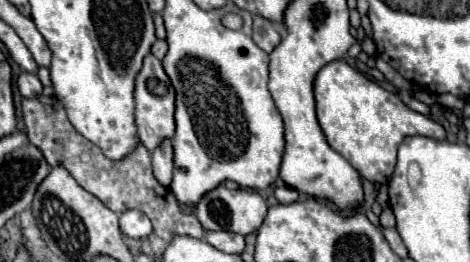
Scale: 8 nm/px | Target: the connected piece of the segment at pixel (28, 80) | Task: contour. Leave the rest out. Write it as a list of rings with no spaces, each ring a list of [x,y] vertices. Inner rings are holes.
[[[20,72],[16,86],[24,98],[36,98],[36,94],[42,94],[42,84],[36,74],[30,72]]]

